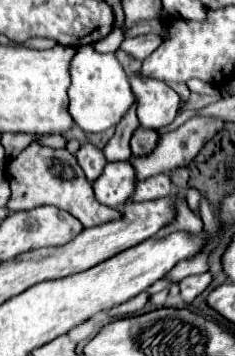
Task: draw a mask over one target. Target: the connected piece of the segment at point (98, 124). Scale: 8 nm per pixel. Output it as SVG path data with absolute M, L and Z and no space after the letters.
M91 45L79 47L75 59L71 61L71 87L69 87L69 113L73 121L89 133L101 133L109 127L115 127L125 113L135 103L133 91L125 77L123 67L113 53L97 53Z

